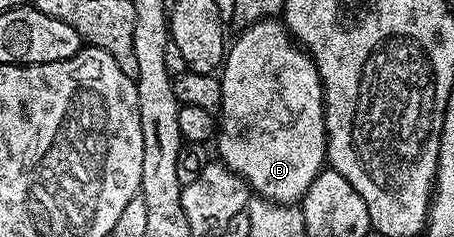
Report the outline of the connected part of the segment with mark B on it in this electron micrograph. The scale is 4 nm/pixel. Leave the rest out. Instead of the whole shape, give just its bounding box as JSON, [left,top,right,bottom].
[216,18,327,204]

